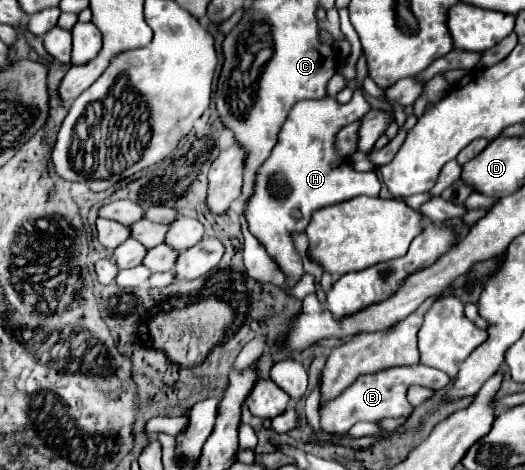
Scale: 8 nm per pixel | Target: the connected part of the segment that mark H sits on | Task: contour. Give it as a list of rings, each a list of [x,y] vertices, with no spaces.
[[[362,54],[356,62],[358,88],[354,90],[354,98],[348,104],[340,104],[330,96],[322,100],[300,100],[290,110],[280,130],[276,148],[258,170],[254,196],[248,200],[244,214],[252,234],[264,242],[268,254],[280,264],[288,286],[294,286],[306,274],[300,262],[300,254],[294,250],[290,232],[304,232],[312,212],[318,208],[340,204],[362,194],[378,196],[380,192],[382,184],[374,172],[356,172],[334,152],[334,136],[338,130],[360,120],[370,110],[370,104],[362,94],[362,82],[366,76],[368,68],[365,55]]]

